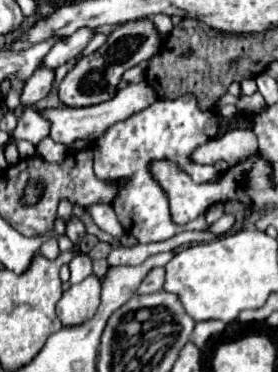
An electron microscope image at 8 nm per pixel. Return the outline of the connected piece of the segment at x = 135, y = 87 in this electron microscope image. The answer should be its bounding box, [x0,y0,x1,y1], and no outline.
[45,82,157,146]

